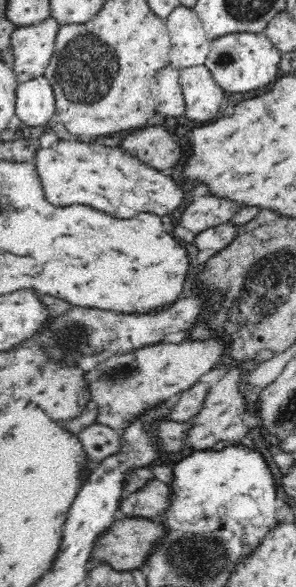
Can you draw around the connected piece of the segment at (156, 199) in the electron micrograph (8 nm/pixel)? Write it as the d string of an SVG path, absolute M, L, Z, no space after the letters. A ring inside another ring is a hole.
M55 140L49 147L39 148L35 158L34 164L45 198L53 206L89 204L95 210L113 214L117 218L131 218L139 212L151 212L159 216L169 214L177 210L185 198L185 192L173 178L151 166L145 166L137 158L125 154L121 148Z

